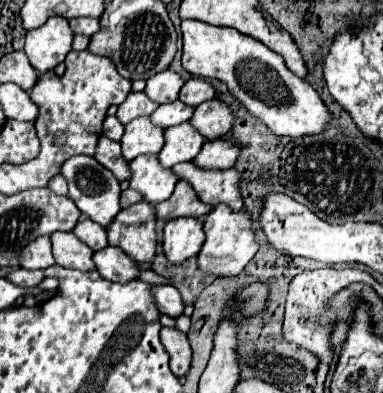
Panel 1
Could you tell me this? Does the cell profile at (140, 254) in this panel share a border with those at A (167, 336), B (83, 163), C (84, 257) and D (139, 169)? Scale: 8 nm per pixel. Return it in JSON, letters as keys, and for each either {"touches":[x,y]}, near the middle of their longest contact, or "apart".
{"A":"apart","B":{"touches":[114,219]},"C":"apart","D":{"touches":[149,202]}}

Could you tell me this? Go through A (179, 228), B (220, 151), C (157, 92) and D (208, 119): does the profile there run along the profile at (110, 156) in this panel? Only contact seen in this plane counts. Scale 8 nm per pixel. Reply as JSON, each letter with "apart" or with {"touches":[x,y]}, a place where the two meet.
{"A":"apart","B":"apart","C":"apart","D":"apart"}

